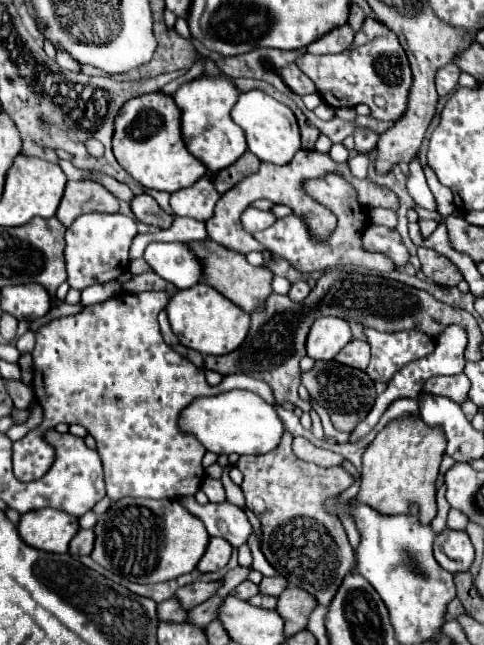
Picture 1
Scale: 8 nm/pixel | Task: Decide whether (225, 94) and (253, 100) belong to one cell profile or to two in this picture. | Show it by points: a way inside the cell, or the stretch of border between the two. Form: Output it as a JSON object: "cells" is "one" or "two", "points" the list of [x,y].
{"cells":"two","points":[[241,93],[238,102],[231,110],[231,116],[234,123],[245,129],[248,150]]}

